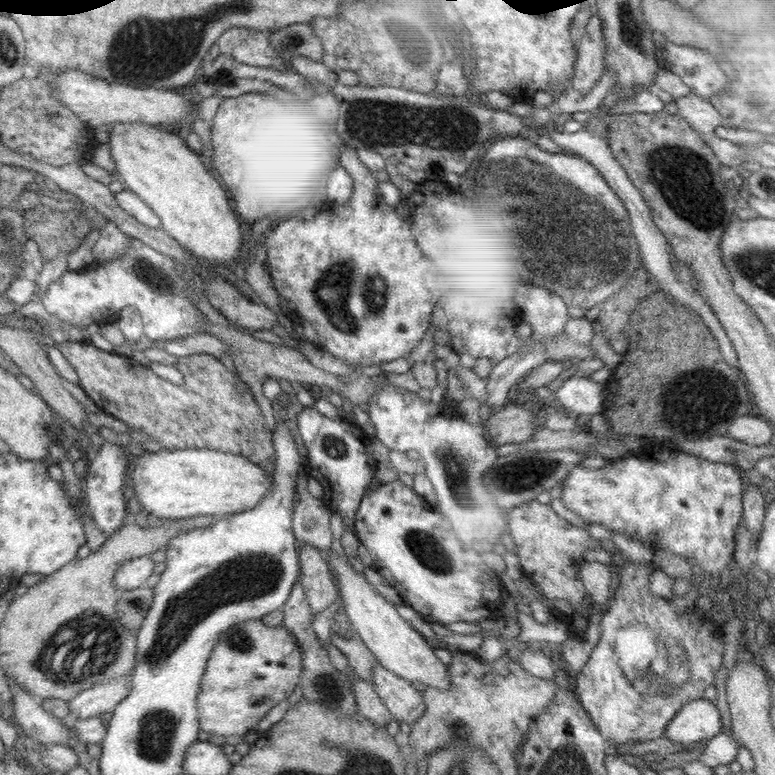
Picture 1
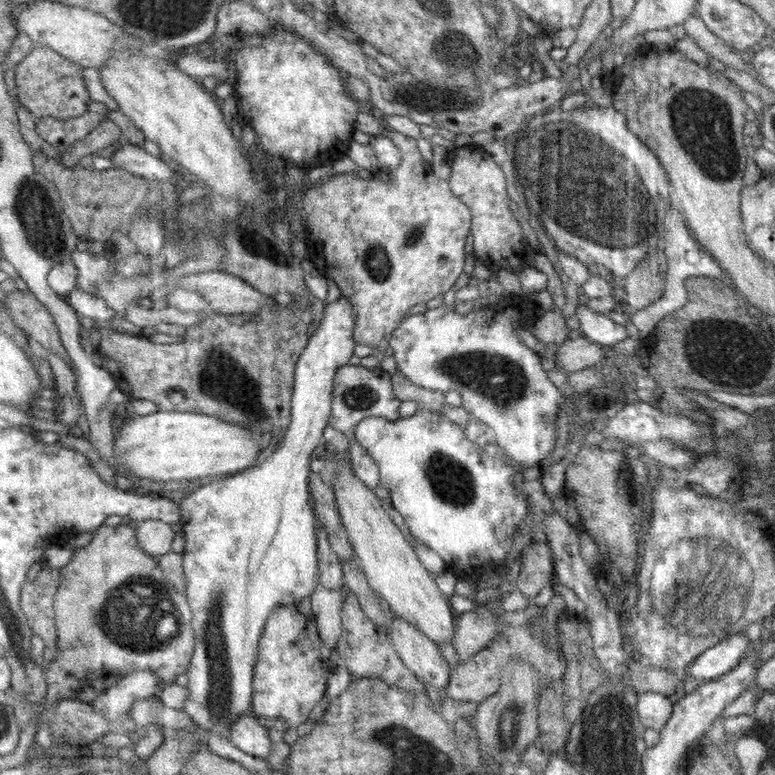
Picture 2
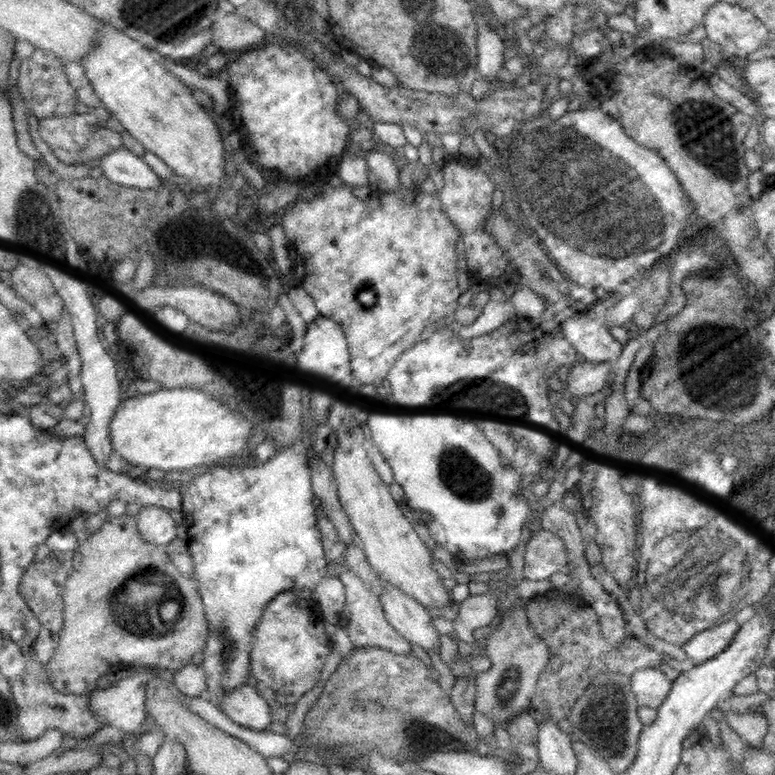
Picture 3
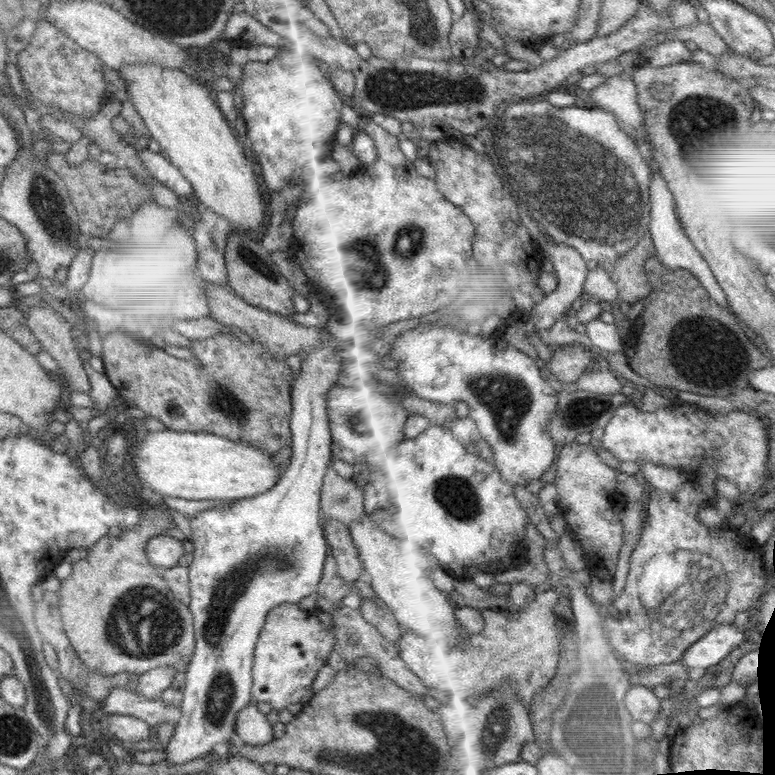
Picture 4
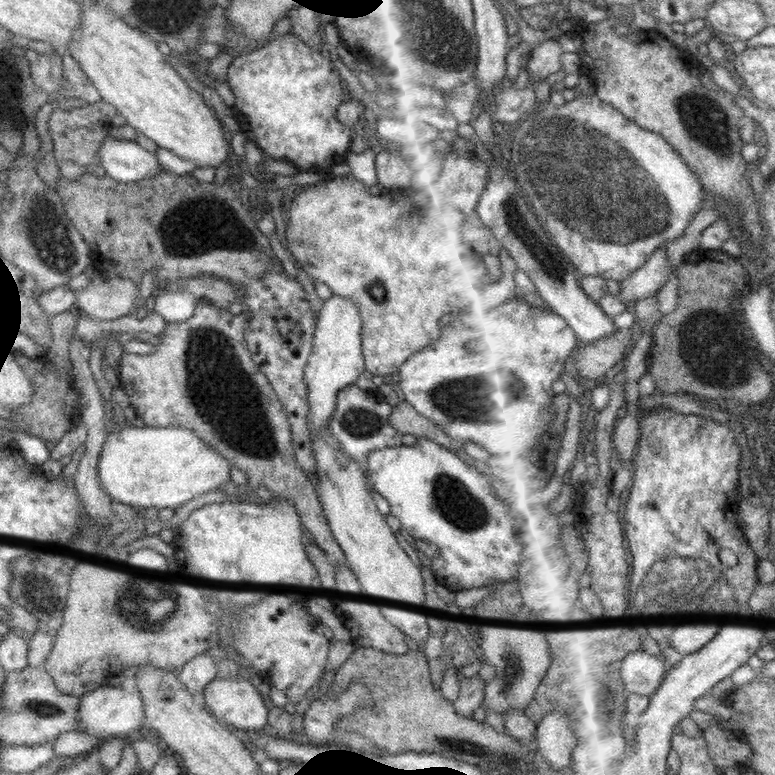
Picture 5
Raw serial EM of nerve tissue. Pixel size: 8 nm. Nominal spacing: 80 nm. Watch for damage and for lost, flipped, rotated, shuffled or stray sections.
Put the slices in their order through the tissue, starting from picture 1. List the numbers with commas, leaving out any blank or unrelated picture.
1, 4, 2, 3, 5

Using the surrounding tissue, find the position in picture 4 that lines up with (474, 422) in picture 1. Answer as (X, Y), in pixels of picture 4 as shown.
(525, 362)

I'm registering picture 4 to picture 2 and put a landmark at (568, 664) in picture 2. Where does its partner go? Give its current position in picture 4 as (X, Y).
(557, 656)

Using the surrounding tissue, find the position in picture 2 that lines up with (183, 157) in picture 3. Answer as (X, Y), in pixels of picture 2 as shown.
(185, 142)

